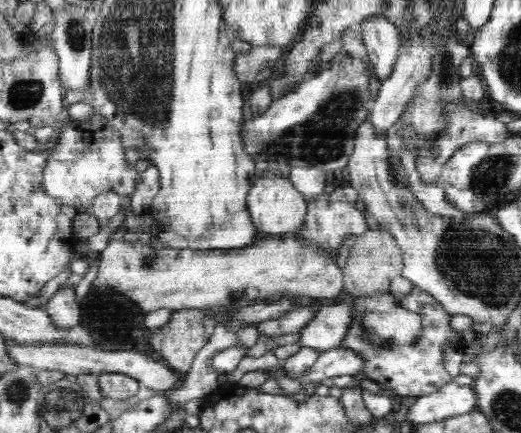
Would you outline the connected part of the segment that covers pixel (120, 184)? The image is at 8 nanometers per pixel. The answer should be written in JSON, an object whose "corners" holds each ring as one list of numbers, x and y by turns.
{"corners":[[97,113,82,121,70,119,62,126,59,129,55,128,57,145,53,148,53,154,47,156,47,165,43,169,43,190,51,197,59,200,61,204,73,206,77,213,88,213,95,196,103,192,115,192,127,201,135,191,139,175,134,165,125,160,127,148,123,148,123,144,121,144,119,130,113,128,104,117]]}

